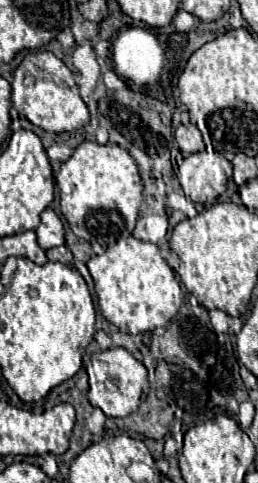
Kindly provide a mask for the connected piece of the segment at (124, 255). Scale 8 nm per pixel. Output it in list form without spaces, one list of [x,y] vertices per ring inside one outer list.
[[[134,236],[118,238],[102,256],[94,256],[88,262],[94,278],[94,290],[102,316],[116,324],[120,332],[140,334],[166,326],[182,306],[184,294],[174,270],[166,264],[160,250],[152,242],[142,242]]]

